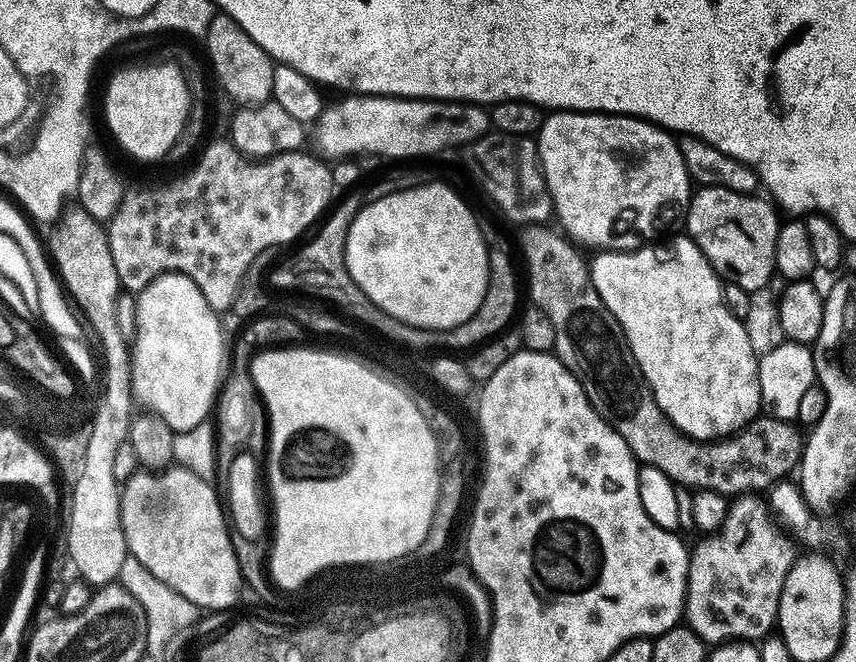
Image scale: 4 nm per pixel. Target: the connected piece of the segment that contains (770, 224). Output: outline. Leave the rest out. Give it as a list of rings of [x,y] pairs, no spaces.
[[[700,186],[693,191],[692,199],[688,202],[686,235],[689,240],[694,241],[698,250],[702,250],[702,254],[710,262],[717,276],[723,278],[727,283],[737,284],[742,286],[742,290],[753,293],[760,288],[769,287],[773,283],[772,276],[774,277],[776,272],[774,246],[778,240],[778,230],[782,220],[781,217],[776,217],[775,211],[777,212],[777,209],[763,195]]]

